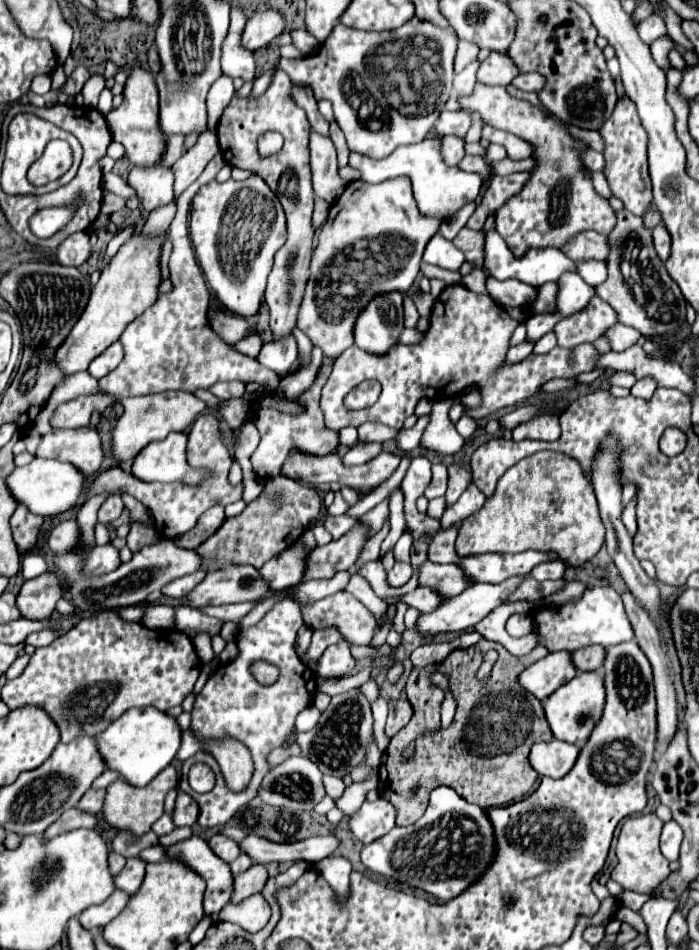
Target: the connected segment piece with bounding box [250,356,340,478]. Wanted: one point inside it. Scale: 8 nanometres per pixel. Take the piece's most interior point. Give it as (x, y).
(280, 433)

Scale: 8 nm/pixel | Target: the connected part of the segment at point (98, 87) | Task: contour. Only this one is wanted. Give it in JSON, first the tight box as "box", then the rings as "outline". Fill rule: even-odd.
{"box":[82,74,104,108],"outline":[[[96,74],[91,76],[82,90],[82,98],[84,98],[84,106],[88,108],[96,108],[98,106],[98,96],[104,90],[104,76]]]}

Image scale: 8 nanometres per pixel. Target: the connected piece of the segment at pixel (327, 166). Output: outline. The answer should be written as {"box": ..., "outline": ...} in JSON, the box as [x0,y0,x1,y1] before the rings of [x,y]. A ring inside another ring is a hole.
{"box":[310,132,344,204],"outline":[[[318,132],[310,134],[310,166],[312,166],[312,186],[314,194],[334,204],[344,192],[344,180],[338,176],[336,148],[328,136]]]}

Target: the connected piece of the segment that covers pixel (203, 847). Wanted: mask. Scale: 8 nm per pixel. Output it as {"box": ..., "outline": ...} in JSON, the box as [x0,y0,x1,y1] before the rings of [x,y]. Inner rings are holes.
{"box":[166,836,232,914],"outline":[[[192,836],[188,840],[182,840],[174,846],[166,848],[166,856],[170,860],[182,860],[192,872],[198,872],[198,876],[206,882],[206,894],[204,894],[204,910],[206,914],[214,914],[222,910],[232,896],[232,876],[226,862],[218,860],[210,846],[198,838]]]}

